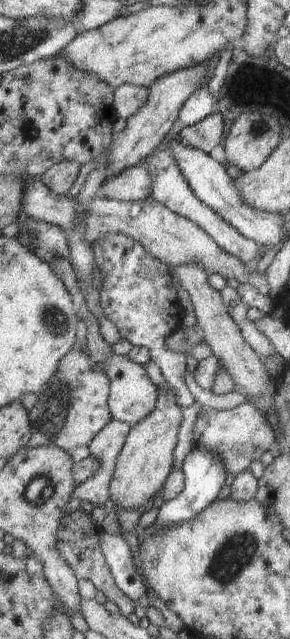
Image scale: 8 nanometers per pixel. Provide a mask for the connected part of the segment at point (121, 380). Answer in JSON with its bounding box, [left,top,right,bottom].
[81,309,158,426]

